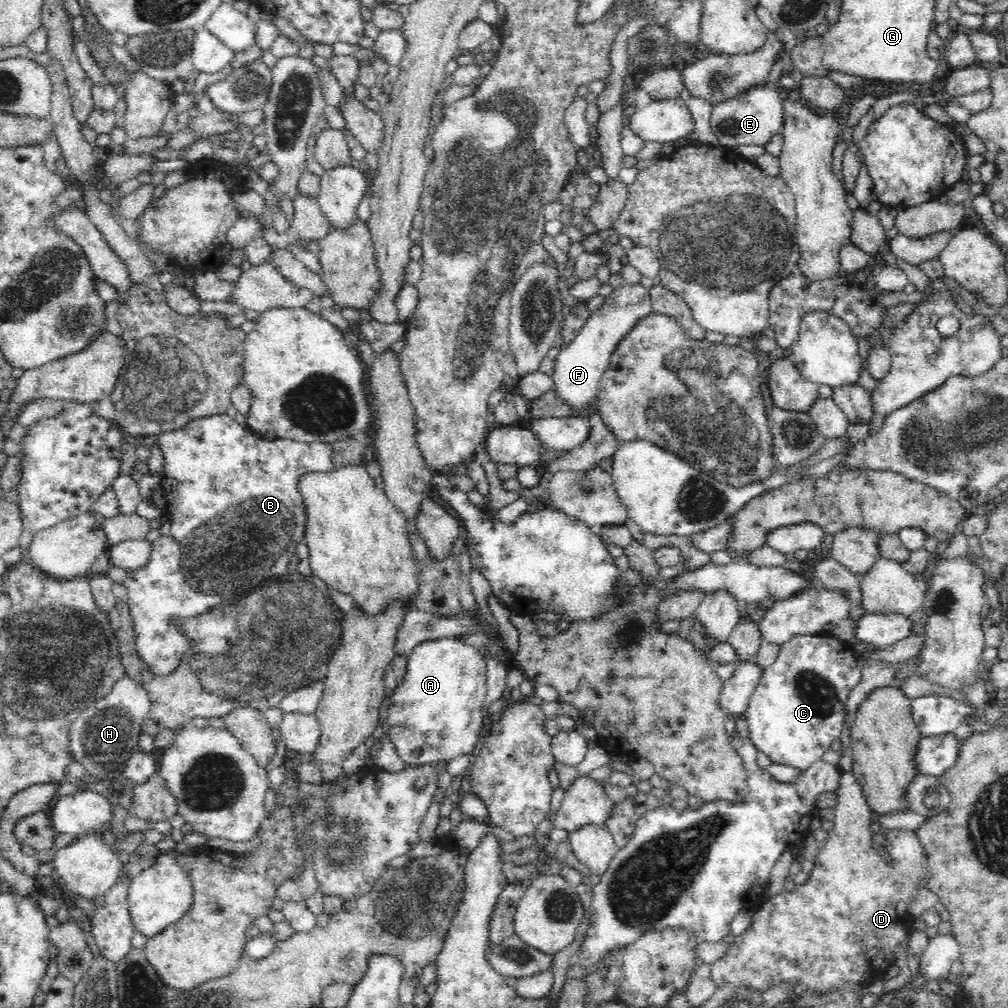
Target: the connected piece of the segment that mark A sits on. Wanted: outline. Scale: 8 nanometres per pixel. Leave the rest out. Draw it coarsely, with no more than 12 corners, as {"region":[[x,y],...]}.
{"region":[[456,636],[422,642],[392,689],[409,766],[487,734],[487,664]]}

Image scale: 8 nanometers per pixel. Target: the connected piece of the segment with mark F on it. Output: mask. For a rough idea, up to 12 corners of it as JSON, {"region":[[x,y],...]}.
{"region":[[623,282],[566,348],[552,376],[586,406],[622,340],[650,314],[650,289]]}

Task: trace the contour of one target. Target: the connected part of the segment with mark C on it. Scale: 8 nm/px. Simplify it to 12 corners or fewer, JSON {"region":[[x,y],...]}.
{"region":[[826,633],[780,647],[750,740],[806,770],[840,738],[859,650]]}

